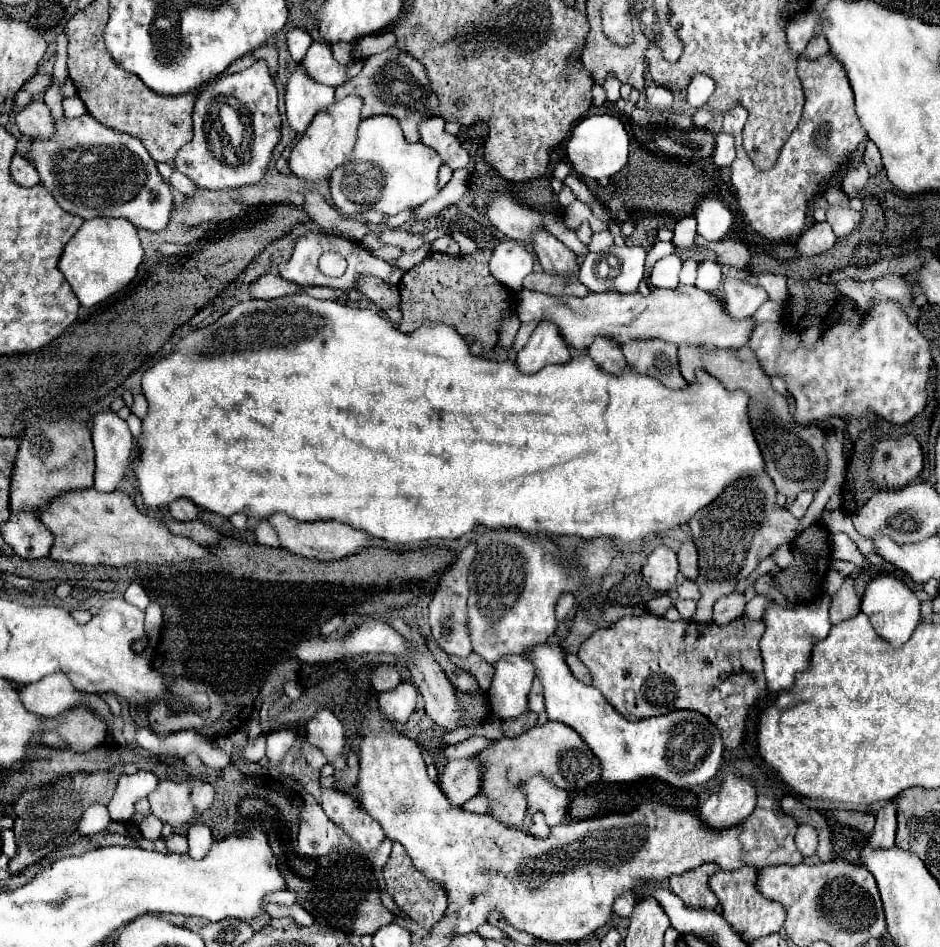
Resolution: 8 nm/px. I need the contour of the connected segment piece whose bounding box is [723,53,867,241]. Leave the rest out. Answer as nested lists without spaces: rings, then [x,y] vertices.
[[[831,53],[809,61],[799,57],[797,75],[805,93],[803,117],[797,129],[783,145],[779,159],[767,171],[753,167],[749,155],[743,149],[741,131],[747,121],[747,109],[737,105],[725,113],[723,129],[735,137],[737,157],[731,165],[731,183],[739,197],[739,207],[745,211],[753,229],[769,239],[789,239],[799,235],[807,223],[807,203],[815,197],[819,185],[831,177],[841,163],[845,163],[857,145],[867,139],[853,105],[853,91],[843,67]]]

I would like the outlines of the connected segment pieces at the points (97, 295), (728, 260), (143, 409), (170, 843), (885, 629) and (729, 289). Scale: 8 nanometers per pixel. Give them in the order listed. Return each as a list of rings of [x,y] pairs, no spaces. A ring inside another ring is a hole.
[[[95,217],[85,221],[65,245],[59,259],[59,271],[73,287],[79,303],[83,307],[93,307],[123,289],[135,277],[141,261],[143,249],[137,237],[137,229],[127,219]]]
[[[698,235],[695,242],[699,247],[713,249],[719,255],[719,263],[723,263],[723,265],[731,265],[731,267],[741,267],[743,269],[743,267],[747,267],[749,259],[751,259],[751,253],[749,253],[747,245],[741,243],[741,241],[723,239],[723,241],[717,241],[717,243],[709,243],[709,241],[705,241],[703,237]]]
[[[135,395],[133,397],[135,401],[133,401],[133,407],[131,407],[131,411],[139,417],[139,419],[145,419],[147,417],[147,411],[149,411],[149,405],[147,405],[147,399],[143,397],[143,395]]]
[[[171,833],[169,837],[163,839],[167,843],[167,849],[171,853],[187,853],[187,837],[179,833]]]
[[[879,575],[879,577],[871,579],[865,587],[861,611],[869,615],[873,629],[883,639],[887,639],[891,645],[899,647],[911,637],[913,629],[919,625],[919,621],[921,621],[919,607],[921,607],[921,601],[903,581],[899,581],[895,575]]]
[[[725,281],[725,311],[735,319],[751,317],[769,295],[763,287],[745,281]]]

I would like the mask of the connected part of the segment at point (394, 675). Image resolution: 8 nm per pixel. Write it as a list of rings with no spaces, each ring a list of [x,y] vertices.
[[[383,663],[383,665],[379,665],[379,667],[375,669],[371,681],[373,681],[373,687],[375,687],[377,693],[391,691],[391,689],[395,689],[395,687],[401,683],[399,671],[397,671],[397,667],[395,667],[393,663]]]

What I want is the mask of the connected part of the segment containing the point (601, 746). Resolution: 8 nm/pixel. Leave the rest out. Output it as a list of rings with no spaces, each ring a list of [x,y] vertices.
[[[559,643],[531,647],[525,657],[533,663],[535,677],[543,685],[549,721],[561,721],[579,731],[603,765],[603,781],[627,783],[641,777],[657,777],[675,787],[693,787],[707,783],[719,771],[723,761],[723,741],[719,729],[711,725],[705,715],[697,711],[673,711],[669,715],[627,721],[607,703],[603,693],[573,677]]]

